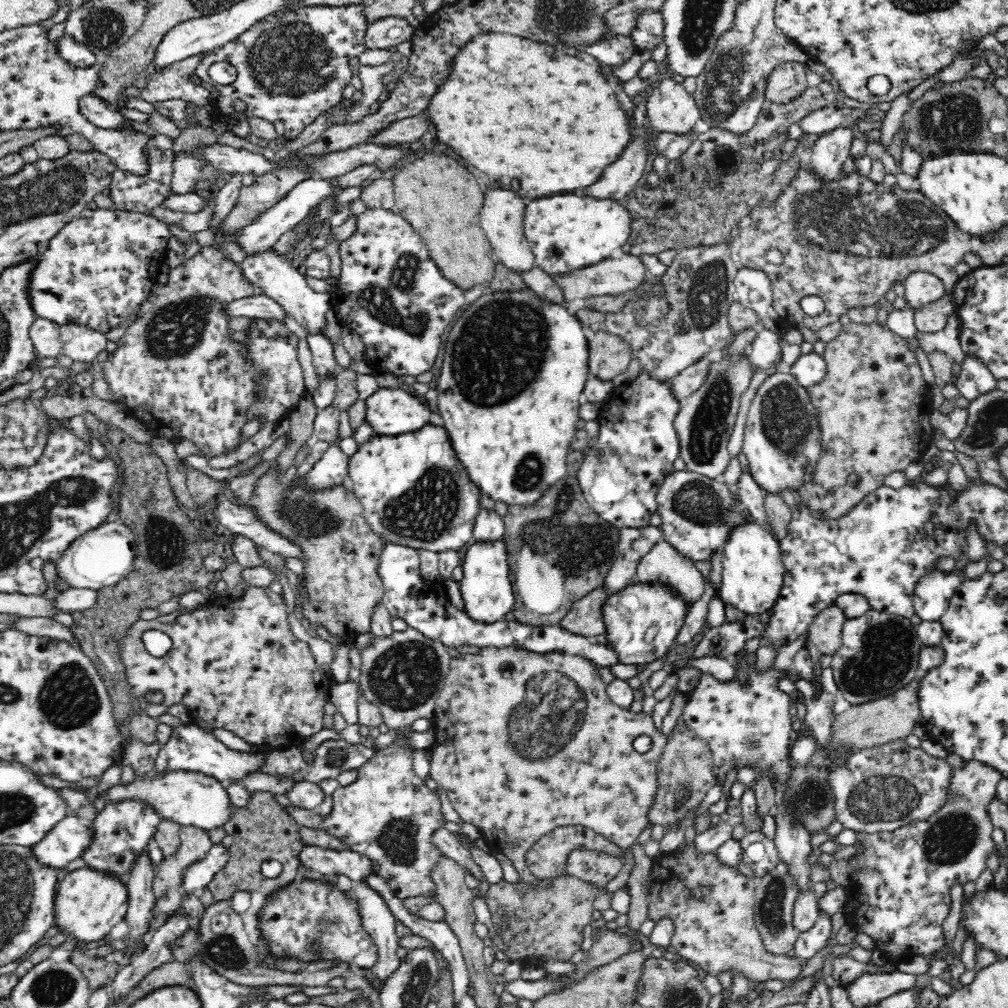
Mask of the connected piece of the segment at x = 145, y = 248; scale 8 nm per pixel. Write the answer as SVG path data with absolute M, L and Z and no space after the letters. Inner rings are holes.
M116 208L84 210L79 218L66 224L49 239L48 247L40 253L40 261L32 267L26 292L33 313L59 325L89 326L103 334L118 328L157 284L152 277L159 270L149 265L154 261L159 266L164 261L171 236L168 224L152 215Z

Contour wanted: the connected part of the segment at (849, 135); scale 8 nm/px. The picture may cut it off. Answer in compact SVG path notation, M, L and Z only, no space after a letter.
M854 125L838 127L822 133L814 142L810 166L826 179L839 177L842 164L849 157L852 142L856 140L858 129Z

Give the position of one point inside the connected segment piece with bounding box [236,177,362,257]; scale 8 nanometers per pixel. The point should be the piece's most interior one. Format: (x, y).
(260, 237)

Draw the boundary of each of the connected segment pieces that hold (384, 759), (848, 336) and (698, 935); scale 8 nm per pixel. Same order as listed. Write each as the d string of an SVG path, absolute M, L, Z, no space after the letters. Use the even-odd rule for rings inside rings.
M411 728L398 731L398 738L390 746L385 750L378 750L375 753L378 756L374 756L368 763L358 768L358 776L353 783L339 786L332 792L333 808L330 814L324 816L322 823L326 833L350 845L350 850L374 859L372 871L384 875L390 883L390 889L394 889L396 896L401 899L436 893L436 886L430 880L429 872L442 852L431 844L429 838L434 830L444 827L445 824L440 810L440 797L425 787L414 770L412 733Z
M878 321L870 324L858 324L850 322L842 326L840 334L825 344L823 354L826 365L828 365L828 374L820 382L808 388L808 394L811 395L814 405L820 411L820 425L822 425L823 434L823 454L820 458L818 468L816 468L815 476L811 482L808 482L798 494L800 500L806 501L808 507L812 510L812 514L824 519L835 519L846 514L865 494L872 492L875 488L884 486L885 478L894 471L904 471L910 463L919 462L924 452L931 444L931 436L933 434L933 426L930 424L930 413L933 411L930 385L922 378L922 370L916 359L915 353L907 347L904 338L892 333L886 325L882 326Z
M693 843L668 853L658 853L648 876L648 918L655 922L662 918L670 918L674 923L674 934L669 949L679 958L695 964L703 973L718 974L720 971L742 971L758 982L765 980L798 980L802 976L800 958L791 958L786 954L776 955L768 951L762 935L754 922L755 890L757 879L751 879L736 868L721 866L715 854L702 856L694 852Z

